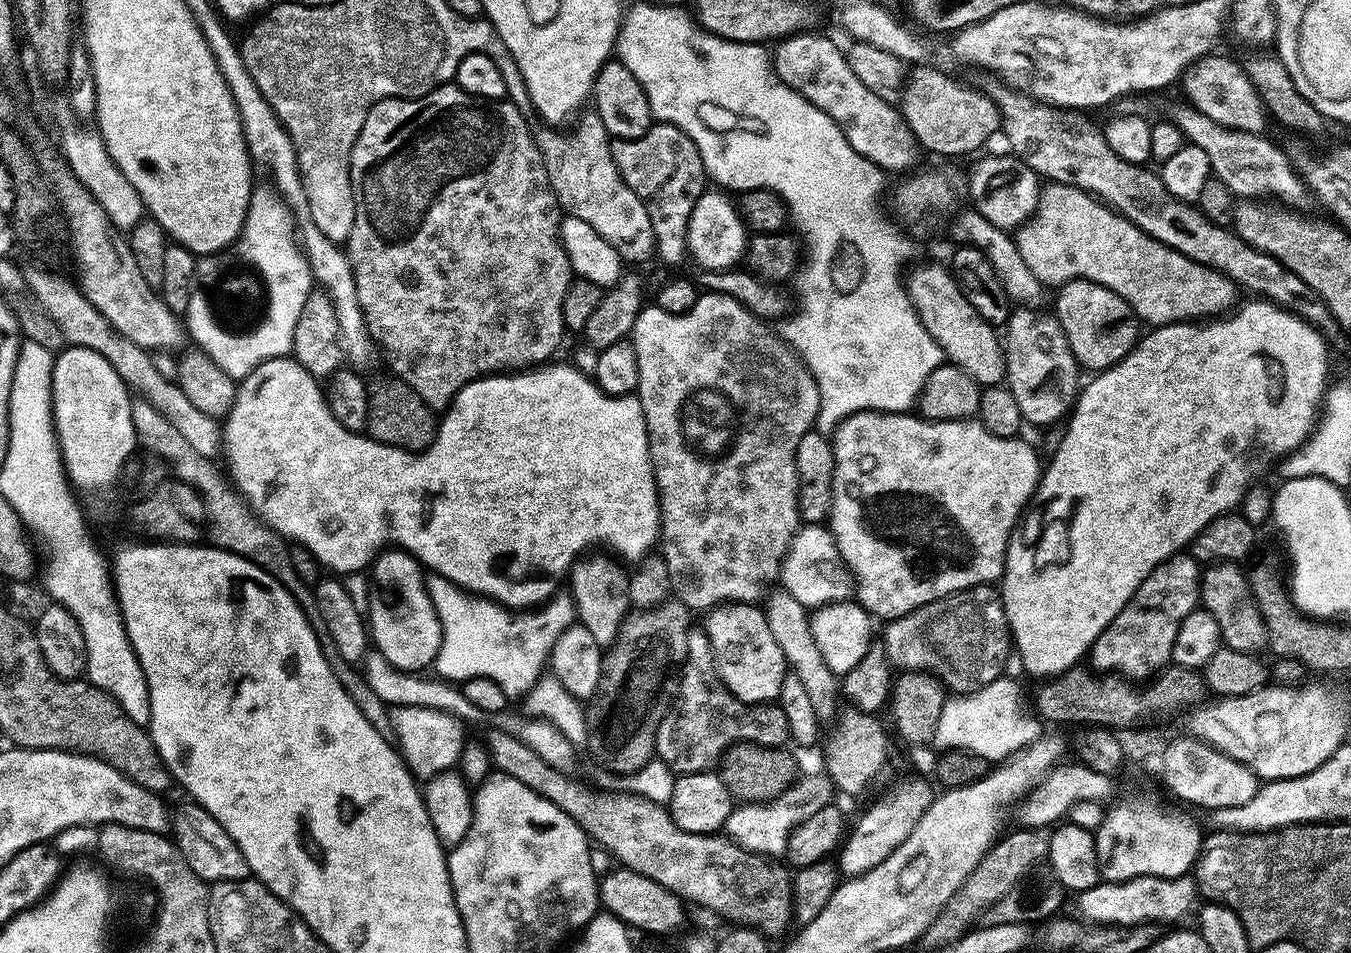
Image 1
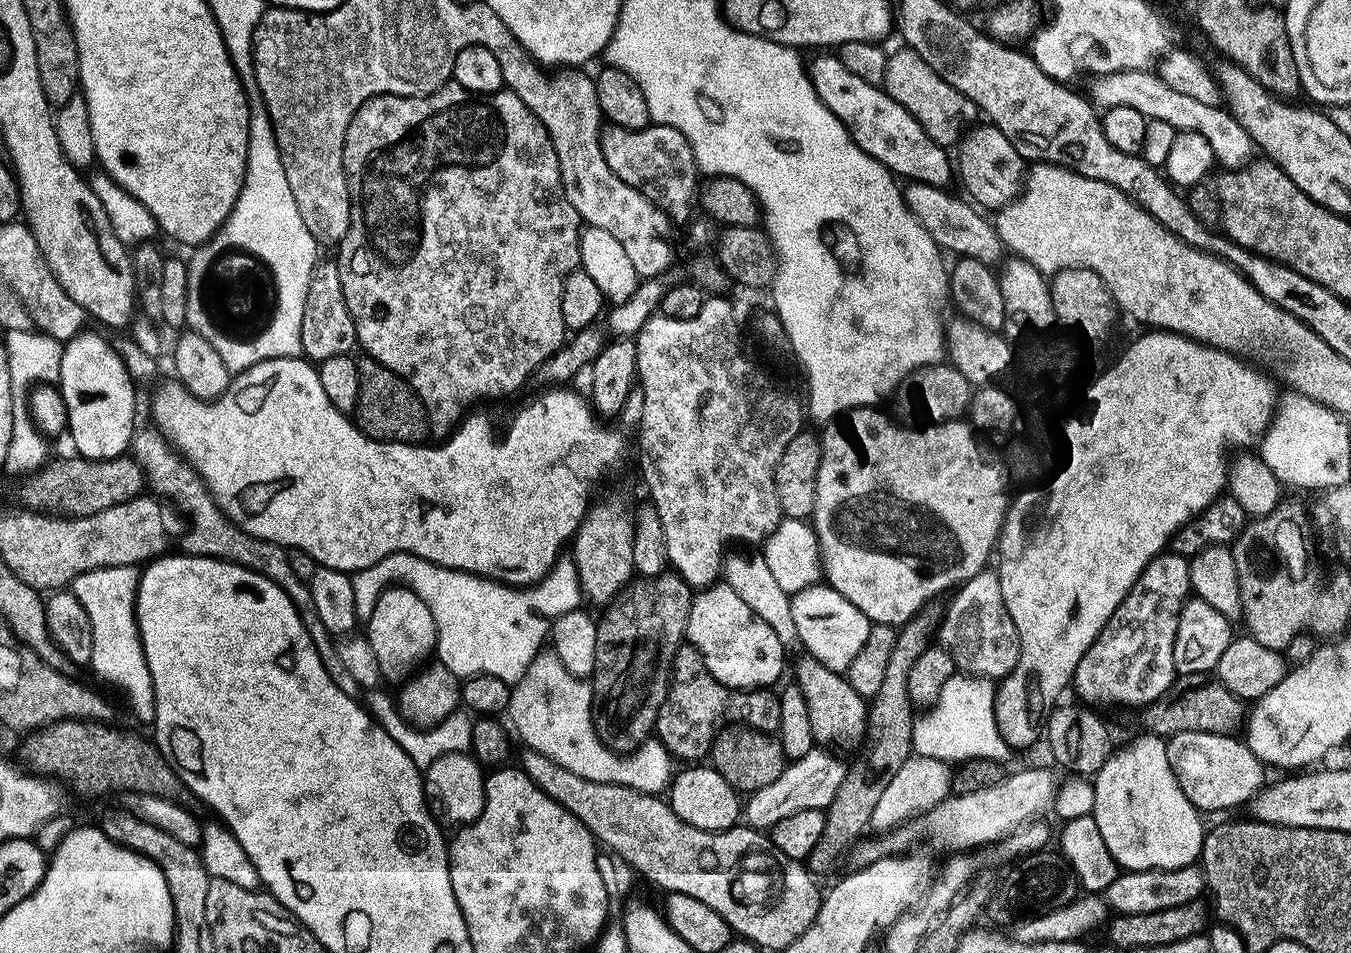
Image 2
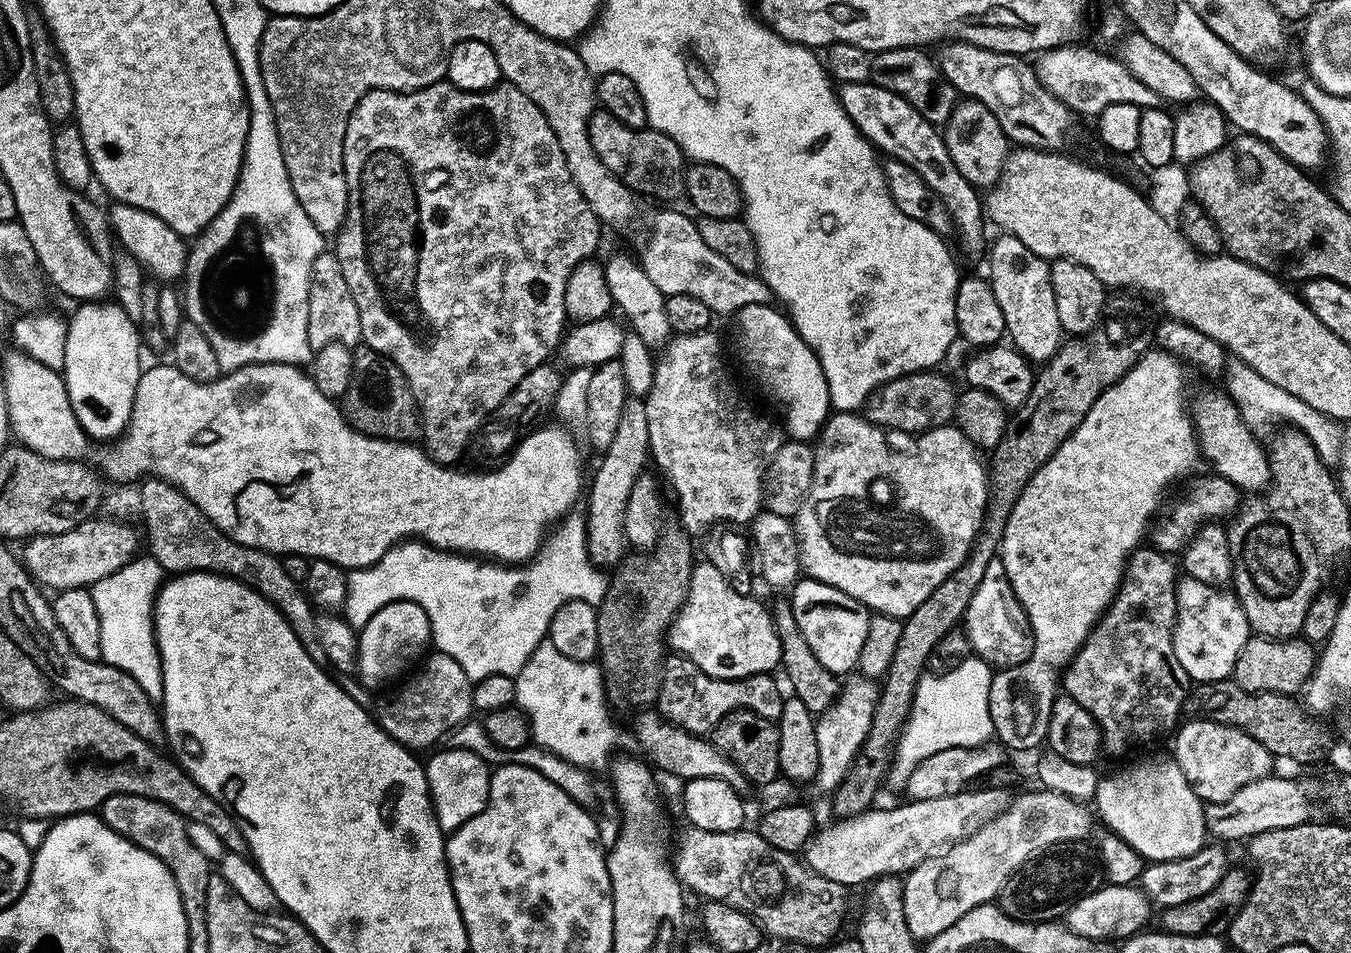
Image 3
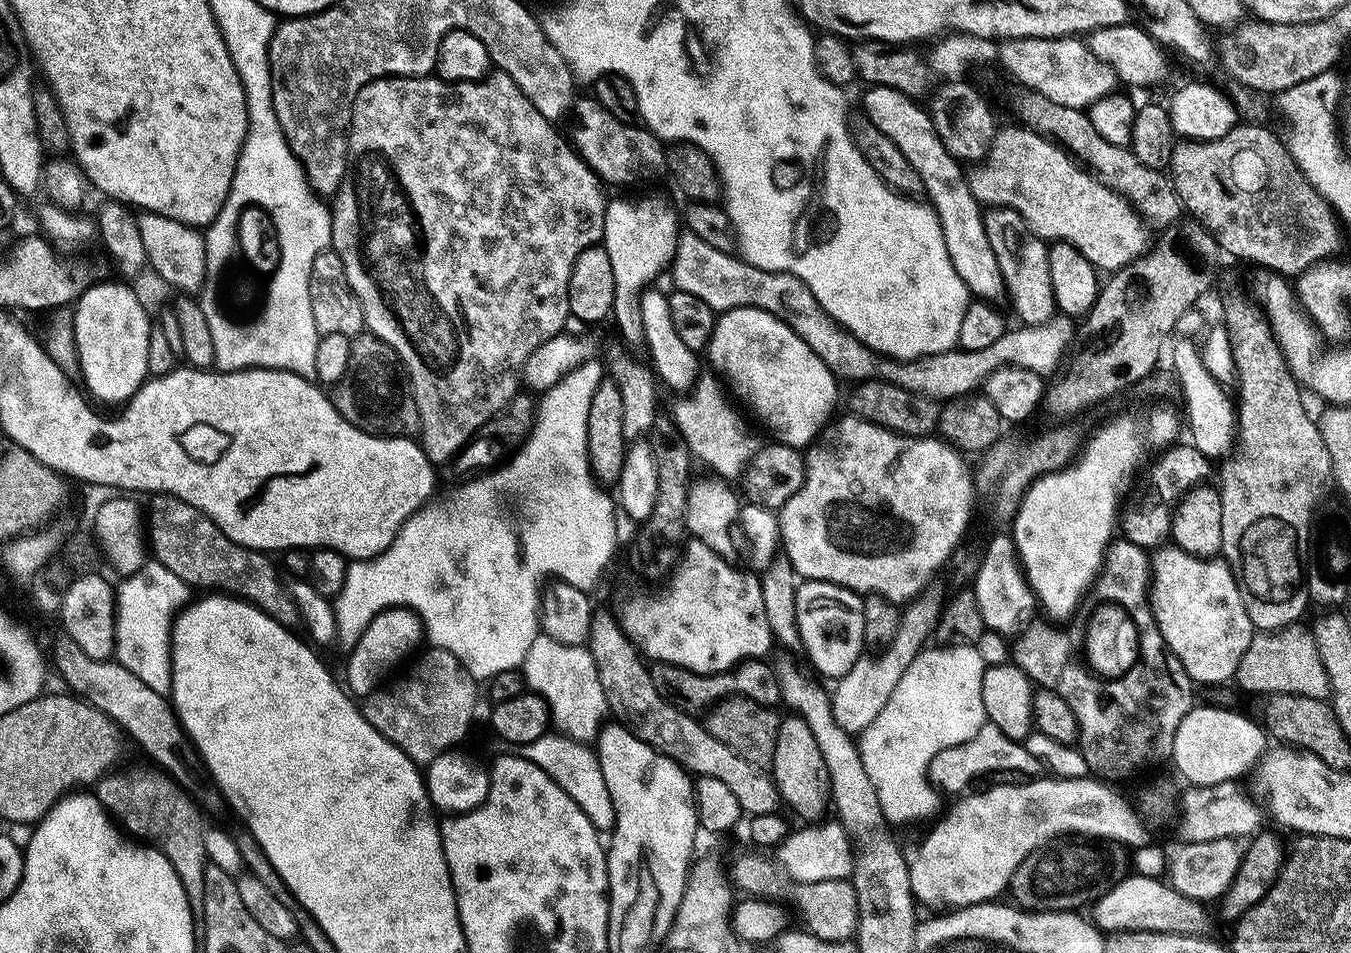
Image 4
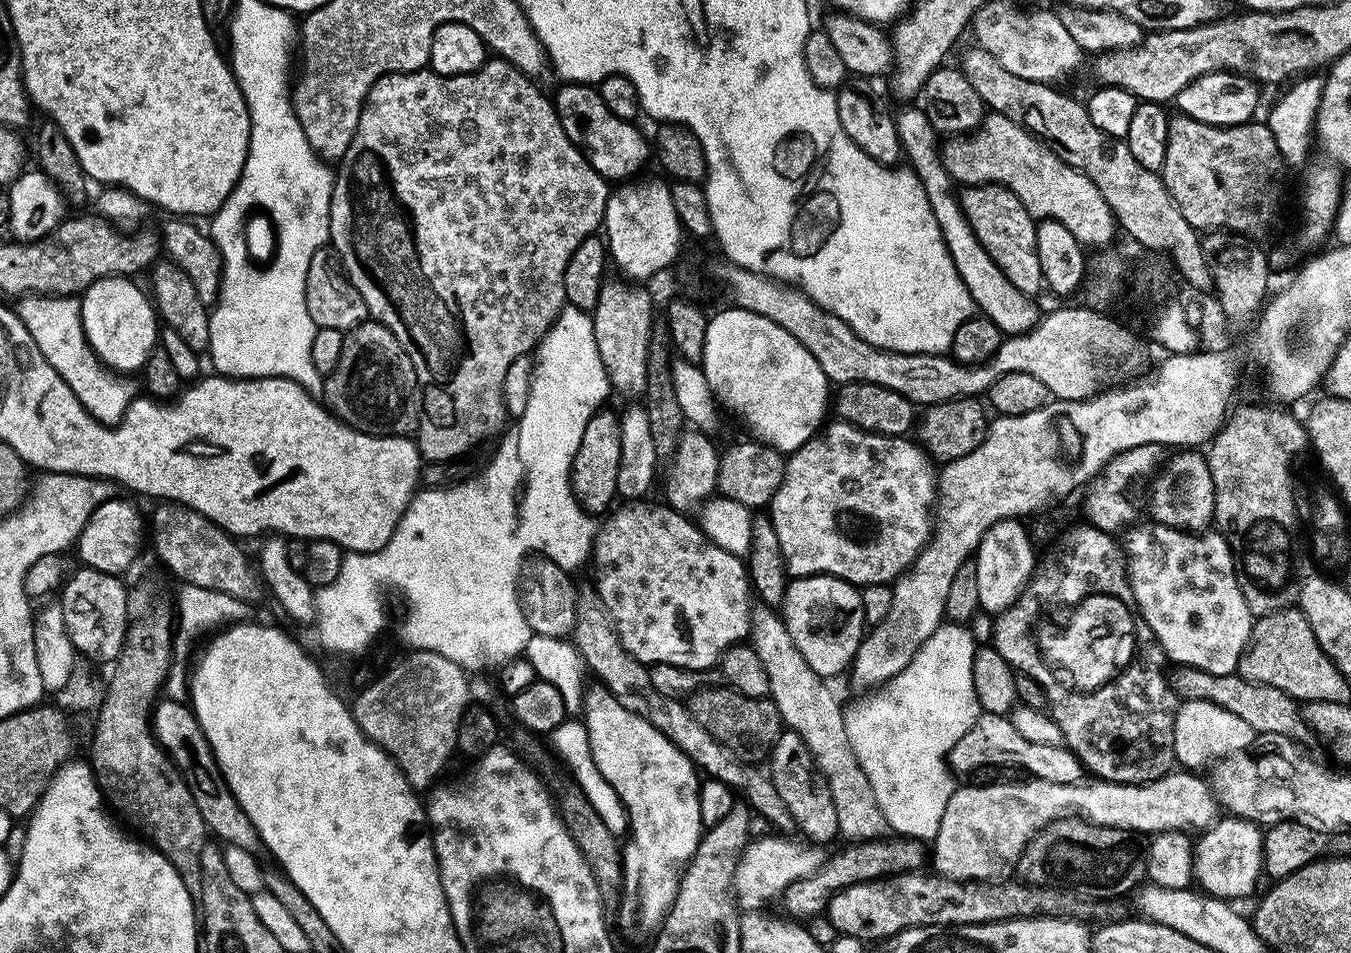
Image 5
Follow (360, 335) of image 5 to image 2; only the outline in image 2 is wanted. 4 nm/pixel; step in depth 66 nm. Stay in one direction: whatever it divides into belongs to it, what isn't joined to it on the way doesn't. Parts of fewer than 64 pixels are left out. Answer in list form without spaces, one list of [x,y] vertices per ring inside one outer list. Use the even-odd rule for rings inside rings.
[[[374,359],[359,361],[362,374],[362,394],[358,394],[358,406],[354,423],[365,436],[379,440],[382,444],[419,444],[429,439],[430,425],[426,406],[415,390],[397,372],[391,372]]]

